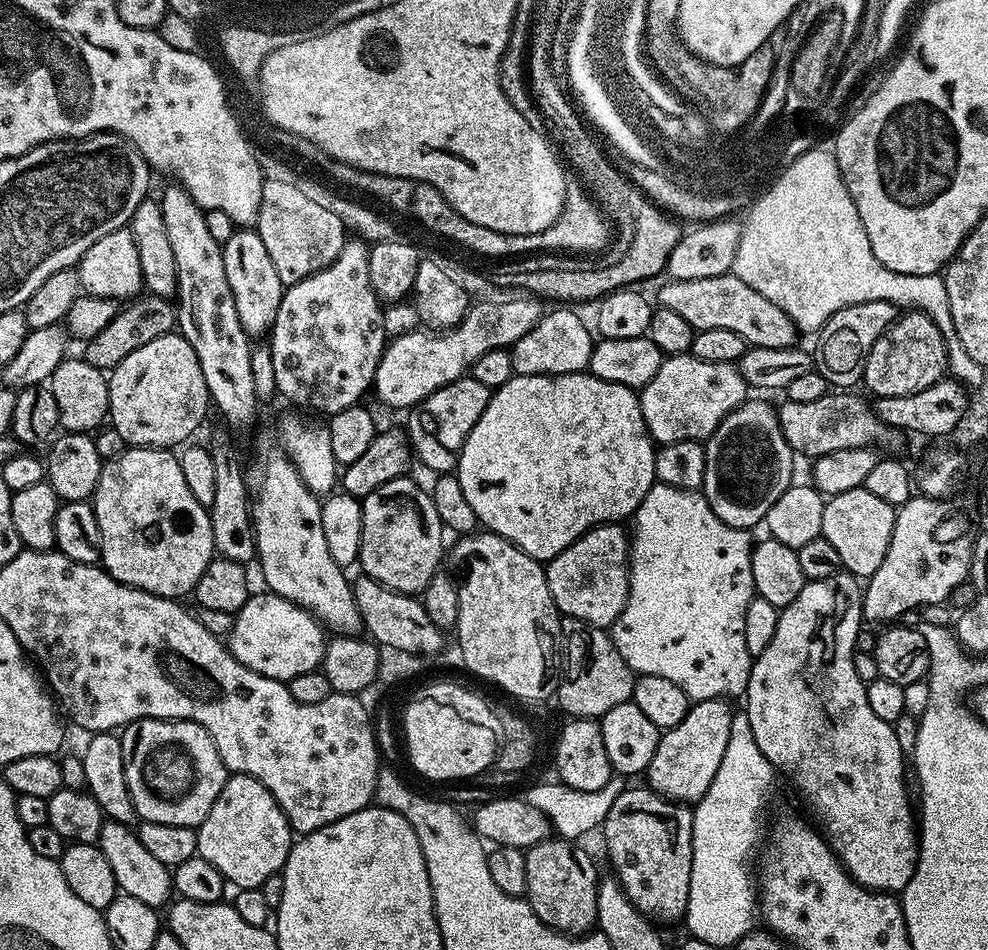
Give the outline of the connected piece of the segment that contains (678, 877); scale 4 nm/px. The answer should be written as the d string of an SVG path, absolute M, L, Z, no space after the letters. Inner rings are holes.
M650 786L643 787L625 787L624 792L614 798L614 806L610 806L610 814L606 814L604 819L602 833L604 832L604 844L608 847L608 860L612 863L611 871L639 912L656 922L666 919L667 916L672 920L679 916L681 919L687 913L690 898L692 808L687 803L661 796Z

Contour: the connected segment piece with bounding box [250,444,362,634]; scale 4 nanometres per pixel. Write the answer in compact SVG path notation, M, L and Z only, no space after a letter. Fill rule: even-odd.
M264 444L260 448L260 453L256 456L256 464L258 467L260 467L260 477L257 478L256 484L254 480L254 495L251 497L250 500L250 511L252 514L252 529L254 530L254 534L256 535L256 560L258 561L258 565L260 564L260 572L262 575L264 575L264 584L263 587L267 589L269 592L273 592L274 594L278 594L282 598L286 598L290 602L294 602L298 607L305 608L309 614L316 617L317 620L320 621L321 625L327 626L329 629L332 627L331 630L333 633L336 634L356 634L361 631L362 625L360 622L360 615L358 614L358 610L356 609L356 604L352 600L352 586L349 580L349 577L344 577L345 569L340 565L338 562L334 562L334 557L330 554L330 549L326 546L326 537L324 537L323 531L322 531L322 510L320 509L320 505L322 503L321 497L319 495L316 495L315 493L311 492L307 488L306 482L303 481L303 478L299 476L298 470L295 468L295 466L291 463L291 461L286 457L285 452L282 447L280 446L274 446L274 448L271 448L270 445Z

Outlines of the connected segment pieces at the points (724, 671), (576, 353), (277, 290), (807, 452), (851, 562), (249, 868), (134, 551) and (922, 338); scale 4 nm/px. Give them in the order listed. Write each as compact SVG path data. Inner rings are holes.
M659 482L652 485L652 489L646 494L646 498L642 498L642 502L635 510L631 524L628 597L622 614L618 614L618 618L612 623L610 629L610 635L618 654L622 654L626 666L631 668L633 673L641 676L670 678L670 682L674 682L674 686L678 686L688 695L689 701L718 700L733 698L732 696L743 697L748 690L750 670L754 659L750 654L750 650L746 650L746 606L750 606L753 596L756 595L754 574L752 573L754 540L748 537L751 535L745 529L726 526L726 522L722 522L722 518L718 518L718 514L714 514L714 510L710 510L708 499L699 491L690 488L675 488L669 484Z
M556 306L553 310L545 311L544 317L538 321L518 342L513 344L510 351L514 362L514 373L517 376L561 376L571 372L582 372L587 369L592 357L594 332L591 327L584 325L584 320L576 312L571 312L571 307Z
M238 230L222 247L226 282L230 282L230 294L234 294L234 306L238 306L238 318L242 326L252 338L263 337L260 336L263 332L264 335L271 333L286 286L282 278L278 278L278 270L274 270L274 262L262 238L255 230Z
M836 390L815 402L794 402L790 399L779 405L780 425L786 442L790 442L793 453L800 452L807 458L830 454L843 448L870 448L880 446L883 440L894 436L893 429L876 417L875 407L851 391Z
M865 488L846 490L846 494L829 496L822 510L822 530L820 534L838 550L840 567L857 578L867 578L882 566L886 550L890 550L890 538L894 534L896 508L890 502L870 494Z
M229 775L222 794L210 806L210 814L196 828L200 856L237 889L259 888L266 878L277 875L288 861L294 843L294 833L286 814L278 806L274 794L258 782L258 778Z
M125 447L117 456L104 460L104 469L98 478L96 492L91 498L96 510L98 530L102 534L100 560L104 571L118 582L155 596L184 598L196 587L202 570L214 558L212 531L208 509L194 498L182 474L180 457L167 448Z
M908 310L893 320L868 351L862 384L872 391L873 397L918 394L918 390L926 390L926 386L945 379L947 370L946 342L938 326L924 311Z

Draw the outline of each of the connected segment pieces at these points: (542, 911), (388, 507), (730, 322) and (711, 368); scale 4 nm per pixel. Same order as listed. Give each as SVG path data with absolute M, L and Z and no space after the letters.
M549 838L525 851L526 903L544 924L565 934L587 934L597 927L598 886L596 864L579 843Z
M407 475L388 480L378 490L374 490L362 500L362 546L360 547L359 567L367 575L373 576L377 582L392 588L395 592L407 592L409 594L423 593L424 588L434 578L440 564L440 551L444 548L444 536L446 529L440 522L440 515L434 506L431 495L424 492L408 480Z
M734 274L714 278L690 278L689 280L669 279L660 288L659 307L674 310L681 318L686 318L696 332L702 330L734 330L754 348L791 348L797 343L798 329L795 322L778 310L770 298L758 294L754 286L746 286Z
M685 354L661 359L658 374L654 374L654 378L650 378L650 382L646 382L646 386L639 389L638 395L648 435L657 445L662 445L683 440L707 441L708 435L716 429L718 422L722 422L722 418L730 414L730 410L749 399L750 389L736 364L702 362L697 356Z

